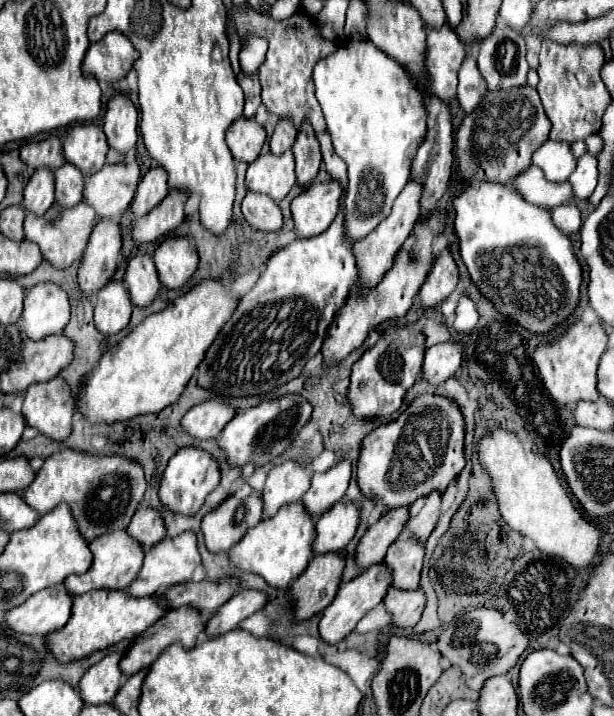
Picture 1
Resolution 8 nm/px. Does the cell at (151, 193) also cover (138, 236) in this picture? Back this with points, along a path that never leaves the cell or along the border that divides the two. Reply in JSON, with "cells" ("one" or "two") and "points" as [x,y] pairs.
{"cells":"two","points":[[136,217],[144,216],[155,206],[158,206],[170,192],[170,189]]}

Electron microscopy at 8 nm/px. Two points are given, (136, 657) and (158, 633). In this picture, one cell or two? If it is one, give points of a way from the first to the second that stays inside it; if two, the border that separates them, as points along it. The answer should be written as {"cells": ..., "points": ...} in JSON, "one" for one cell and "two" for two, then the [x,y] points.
{"cells":"one","points":[[145,646]]}

